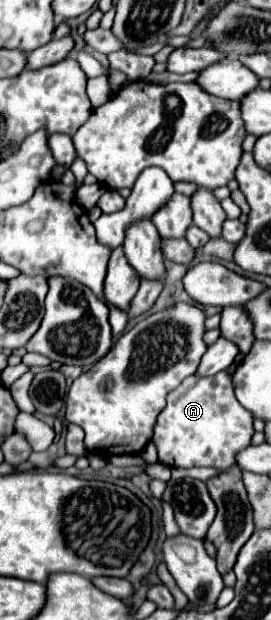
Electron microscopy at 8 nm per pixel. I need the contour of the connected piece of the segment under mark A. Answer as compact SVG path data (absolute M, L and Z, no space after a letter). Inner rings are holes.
M221 371L213 377L187 377L181 381L179 387L175 387L167 395L167 405L159 413L155 429L153 429L153 441L159 451L159 461L169 467L215 467L215 469L227 469L235 463L235 455L239 449L245 449L251 445L253 435L253 415L239 405L231 375L227 371Z

